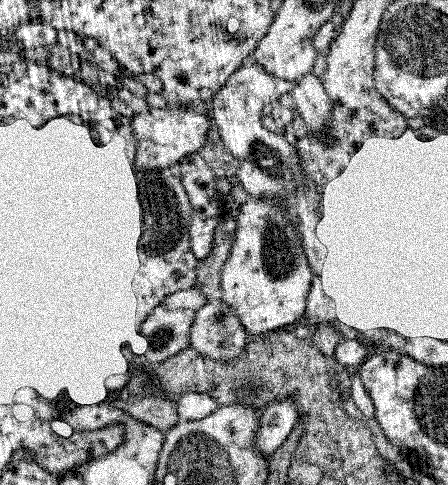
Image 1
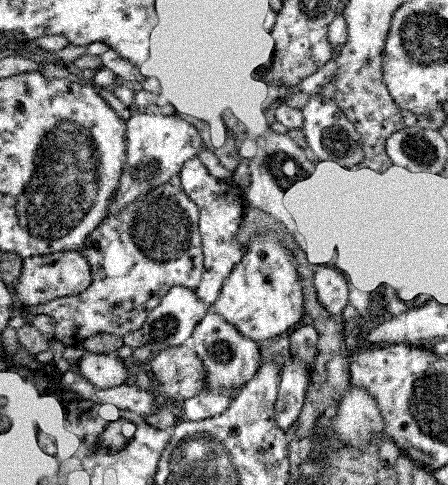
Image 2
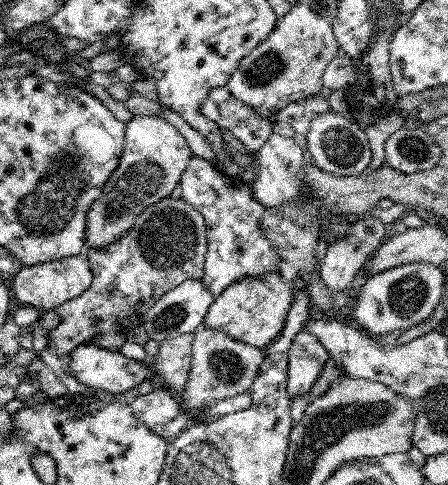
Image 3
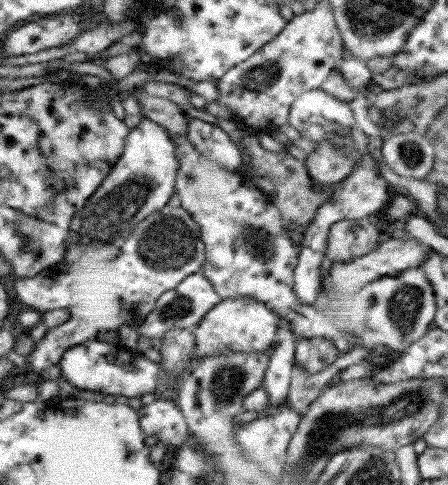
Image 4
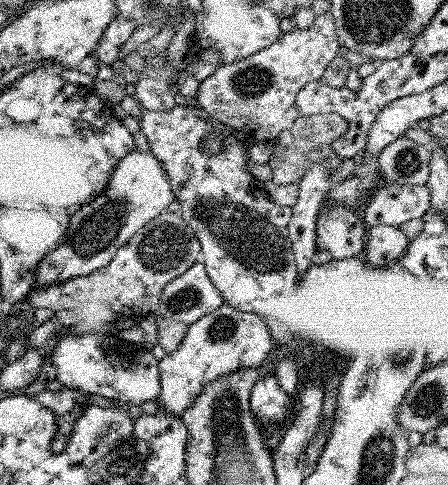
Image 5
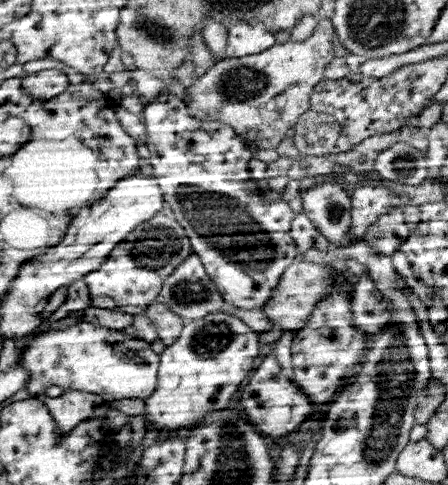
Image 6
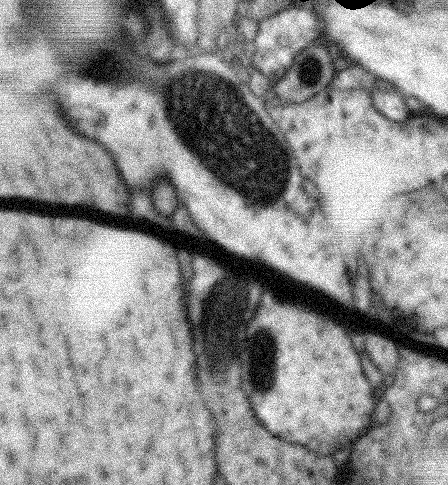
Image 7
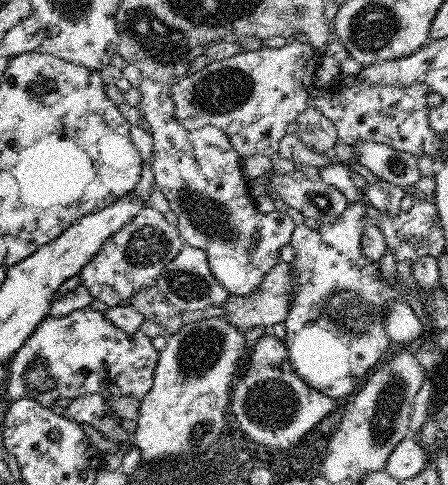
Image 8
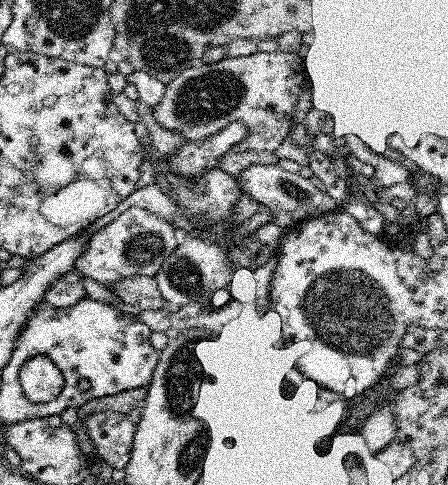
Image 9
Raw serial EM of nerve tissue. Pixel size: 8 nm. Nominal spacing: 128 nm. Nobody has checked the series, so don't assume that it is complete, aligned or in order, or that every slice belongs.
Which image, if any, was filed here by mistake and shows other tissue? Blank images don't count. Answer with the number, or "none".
7

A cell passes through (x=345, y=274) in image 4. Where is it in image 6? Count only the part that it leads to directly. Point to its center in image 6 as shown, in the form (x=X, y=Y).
(x=303, y=286)

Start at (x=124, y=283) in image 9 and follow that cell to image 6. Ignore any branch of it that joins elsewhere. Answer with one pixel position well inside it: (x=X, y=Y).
(x=170, y=326)

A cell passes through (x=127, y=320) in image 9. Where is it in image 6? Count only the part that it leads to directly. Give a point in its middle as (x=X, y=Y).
(x=88, y=358)

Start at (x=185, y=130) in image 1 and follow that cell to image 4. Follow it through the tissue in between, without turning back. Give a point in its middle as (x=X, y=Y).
(x=145, y=180)

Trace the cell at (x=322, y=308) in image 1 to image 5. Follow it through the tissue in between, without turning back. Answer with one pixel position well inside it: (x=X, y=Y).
(x=343, y=234)

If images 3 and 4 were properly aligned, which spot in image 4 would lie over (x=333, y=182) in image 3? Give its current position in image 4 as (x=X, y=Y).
(x=333, y=182)

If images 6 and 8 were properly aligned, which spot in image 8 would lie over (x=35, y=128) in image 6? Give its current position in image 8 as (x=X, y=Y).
(x=35, y=128)

